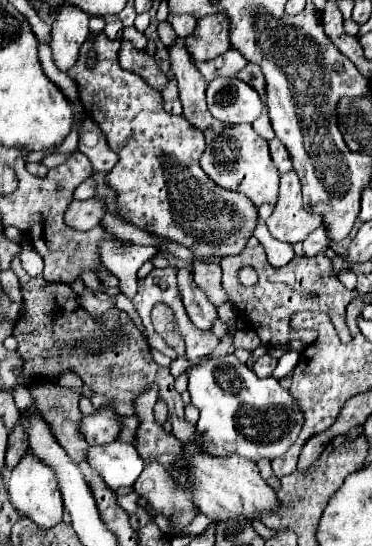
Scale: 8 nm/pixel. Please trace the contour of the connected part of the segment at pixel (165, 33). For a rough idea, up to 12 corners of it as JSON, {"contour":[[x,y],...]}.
{"contour":[[167,21],[159,27],[159,39],[165,47],[175,41],[175,31]]}

